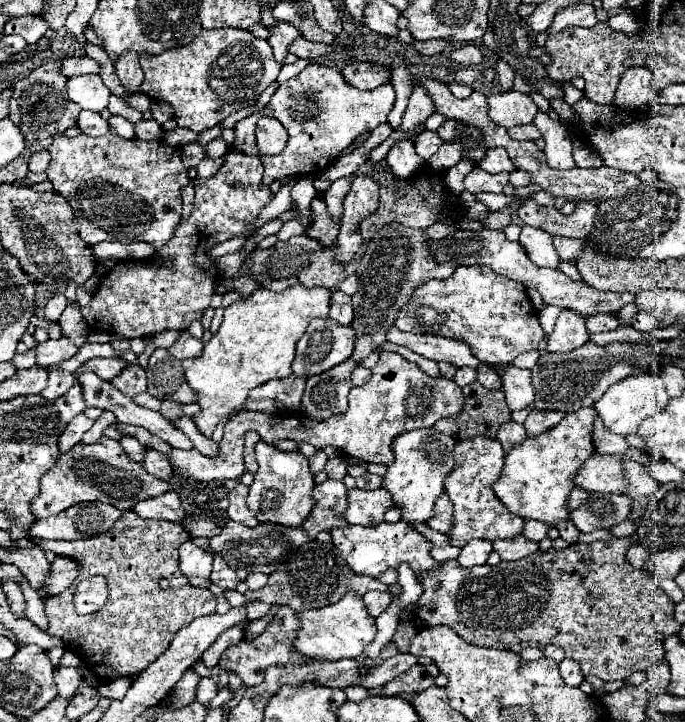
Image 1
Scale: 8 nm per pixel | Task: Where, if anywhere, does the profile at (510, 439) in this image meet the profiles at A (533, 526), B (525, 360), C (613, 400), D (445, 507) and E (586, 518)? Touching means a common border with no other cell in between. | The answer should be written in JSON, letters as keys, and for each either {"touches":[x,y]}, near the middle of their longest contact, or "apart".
{"A":"apart","B":"apart","C":"apart","D":"apart","E":"apart"}

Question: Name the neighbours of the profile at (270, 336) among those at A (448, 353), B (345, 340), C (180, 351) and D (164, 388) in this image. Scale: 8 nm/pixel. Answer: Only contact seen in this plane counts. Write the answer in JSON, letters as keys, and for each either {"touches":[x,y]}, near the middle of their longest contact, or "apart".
{"A":"apart","B":{"touches":[300,337]},"C":{"touches":[195,357]},"D":{"touches":[189,383]}}

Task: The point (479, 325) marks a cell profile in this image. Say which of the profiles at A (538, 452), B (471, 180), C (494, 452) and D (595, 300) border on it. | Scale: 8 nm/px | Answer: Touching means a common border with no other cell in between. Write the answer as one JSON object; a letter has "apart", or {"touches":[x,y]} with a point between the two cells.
{"A":"apart","B":"apart","C":"apart","D":{"touches":[494,272]}}

